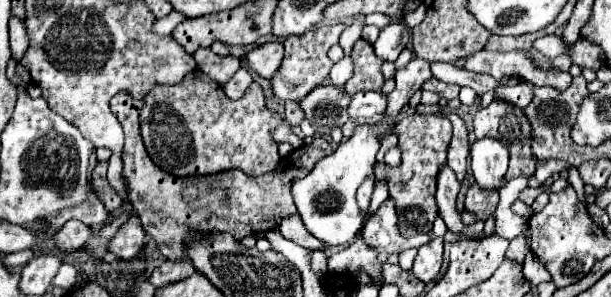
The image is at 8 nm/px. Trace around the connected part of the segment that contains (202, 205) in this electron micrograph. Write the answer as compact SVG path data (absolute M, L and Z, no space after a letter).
M125 92L111 98L111 112L117 116L125 130L125 146L123 146L123 174L127 182L127 198L133 204L135 214L141 220L143 230L157 242L161 254L173 262L187 256L185 238L191 232L227 232L233 238L241 240L259 230L267 232L279 226L279 222L287 216L297 214L295 202L291 198L291 186L295 180L305 178L313 166L333 152L331 144L323 138L315 138L309 146L301 146L293 150L287 158L279 162L279 166L263 176L247 176L241 170L227 170L209 176L193 176L193 178L177 178L173 174L163 172L149 158L141 132L139 132L139 110L143 108L143 100L133 100Z

